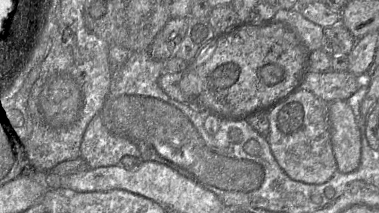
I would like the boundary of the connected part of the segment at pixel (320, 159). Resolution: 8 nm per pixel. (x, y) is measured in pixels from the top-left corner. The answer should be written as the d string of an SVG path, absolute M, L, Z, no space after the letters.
M302 88L275 106L268 113L268 119L266 137L271 151L290 178L308 184L322 184L338 171L330 140L327 102Z

